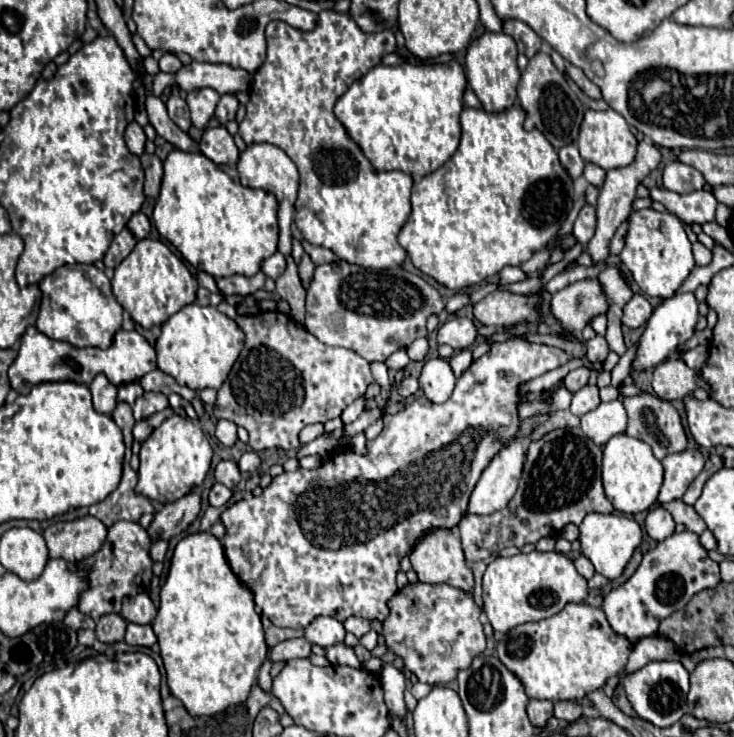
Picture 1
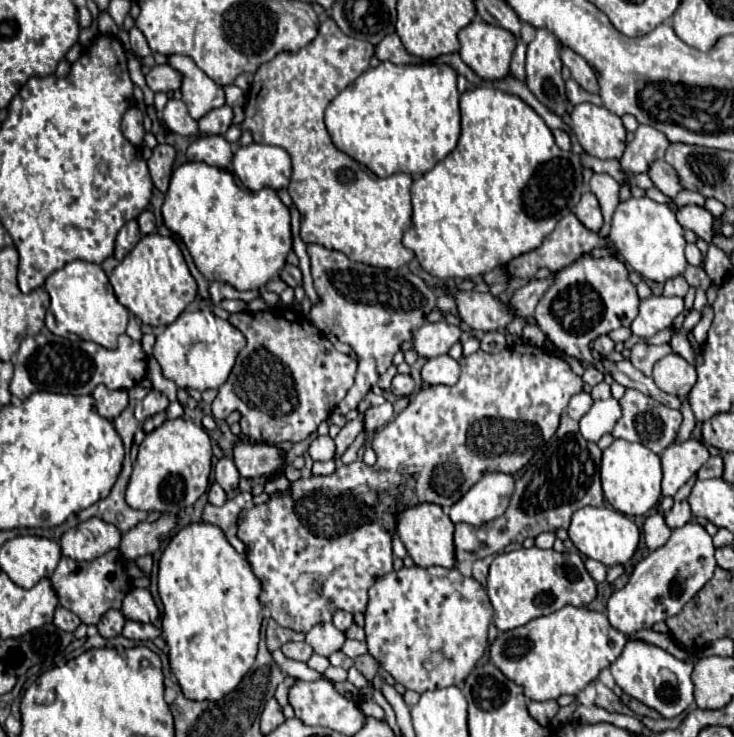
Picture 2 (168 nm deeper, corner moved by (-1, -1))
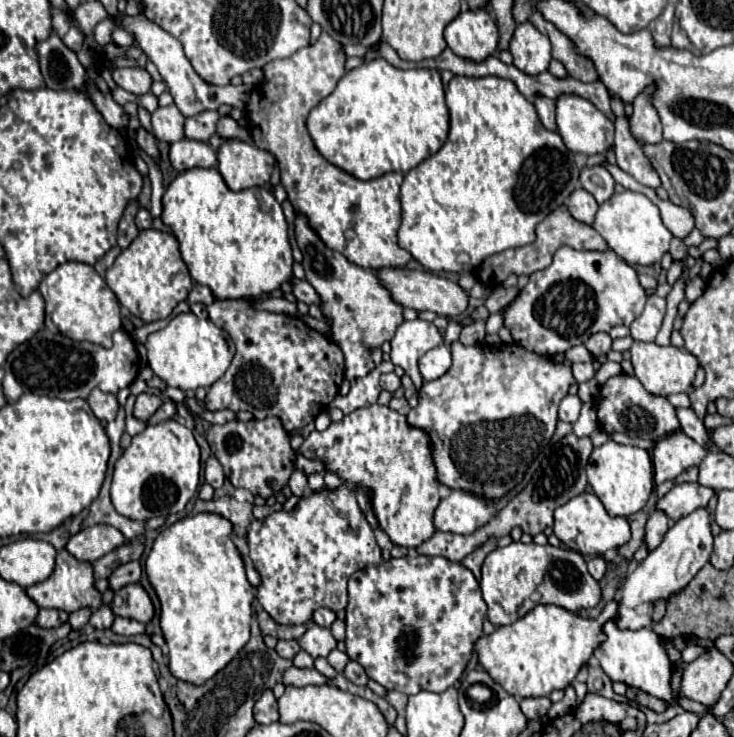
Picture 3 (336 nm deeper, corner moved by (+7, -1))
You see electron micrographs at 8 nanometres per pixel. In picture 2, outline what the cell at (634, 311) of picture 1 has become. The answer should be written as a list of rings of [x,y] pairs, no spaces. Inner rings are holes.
[[[651,296],[641,302],[639,314],[631,324],[631,330],[635,336],[649,340],[659,330],[667,328],[681,312],[683,312],[683,300],[681,298],[667,298],[667,296]]]

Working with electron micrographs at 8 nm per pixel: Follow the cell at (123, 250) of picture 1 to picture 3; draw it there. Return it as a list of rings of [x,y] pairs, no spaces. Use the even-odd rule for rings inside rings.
[[[131,202],[127,208],[125,208],[125,212],[123,212],[123,216],[121,216],[121,220],[119,220],[119,232],[117,232],[117,246],[121,248],[121,250],[125,250],[129,244],[131,244],[131,240],[139,234],[139,230],[137,230],[137,226],[135,226],[135,214],[137,214],[137,210],[139,210],[139,206],[137,206],[137,202]]]

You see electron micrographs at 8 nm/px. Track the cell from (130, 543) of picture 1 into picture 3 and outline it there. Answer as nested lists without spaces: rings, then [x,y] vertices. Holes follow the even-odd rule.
[[[61,550],[55,560],[55,570],[53,574],[35,586],[29,586],[25,590],[41,608],[55,608],[55,610],[65,610],[65,612],[77,612],[81,608],[91,608],[97,610],[103,606],[101,592],[95,588],[95,574],[93,574],[93,564],[91,562],[81,562],[75,560],[67,550]]]

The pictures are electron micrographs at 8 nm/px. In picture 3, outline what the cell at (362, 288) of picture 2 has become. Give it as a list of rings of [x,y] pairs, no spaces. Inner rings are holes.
[[[303,216],[295,218],[295,236],[303,252],[301,264],[305,268],[305,280],[317,290],[321,312],[331,320],[333,342],[337,342],[345,354],[345,378],[363,378],[375,368],[371,352],[381,348],[385,340],[391,340],[397,326],[403,322],[403,306],[393,302],[393,296],[381,286],[375,272],[355,266],[343,254],[329,250]]]

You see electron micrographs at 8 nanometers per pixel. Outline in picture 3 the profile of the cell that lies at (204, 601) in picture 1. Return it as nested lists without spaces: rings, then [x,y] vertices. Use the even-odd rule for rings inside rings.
[[[217,514],[187,516],[161,530],[145,562],[149,582],[161,602],[161,630],[169,646],[169,670],[177,680],[193,686],[201,686],[213,678],[213,674],[223,670],[249,642],[255,588],[247,580],[243,560],[235,544],[229,540],[229,534],[231,522]]]

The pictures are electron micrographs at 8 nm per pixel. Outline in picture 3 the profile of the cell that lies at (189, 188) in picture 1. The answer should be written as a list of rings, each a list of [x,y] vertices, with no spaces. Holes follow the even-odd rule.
[[[191,168],[181,172],[163,194],[163,214],[161,220],[171,228],[179,240],[183,262],[195,282],[205,284],[213,290],[215,298],[245,298],[269,294],[291,278],[293,254],[287,238],[287,222],[281,204],[275,200],[267,186],[247,188],[233,192],[223,182],[217,168]]]

